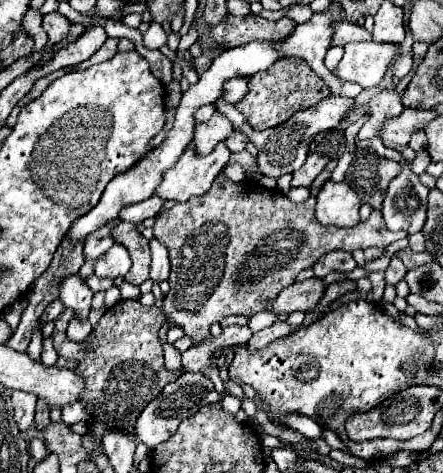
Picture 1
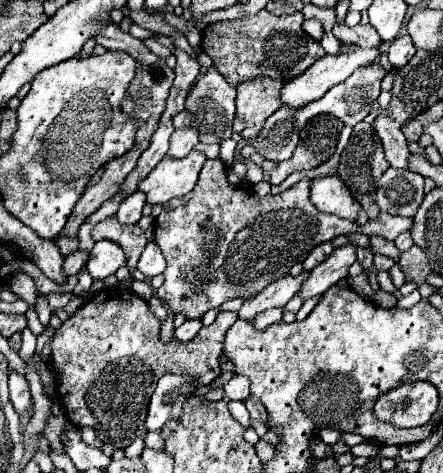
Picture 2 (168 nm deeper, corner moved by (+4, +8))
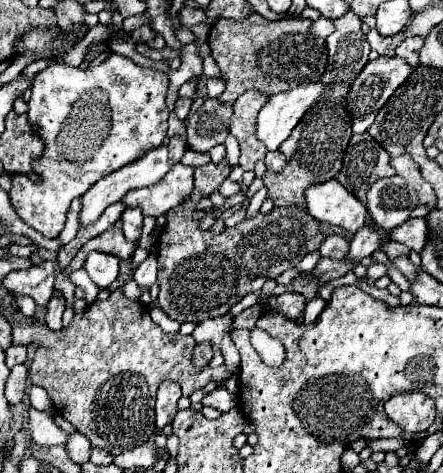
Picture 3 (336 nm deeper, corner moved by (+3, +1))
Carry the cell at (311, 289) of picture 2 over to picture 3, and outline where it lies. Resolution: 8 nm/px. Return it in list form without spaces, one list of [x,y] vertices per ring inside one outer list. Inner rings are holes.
[[[362,227],[354,239],[350,241],[350,251],[346,255],[346,261],[358,265],[364,257],[372,255],[378,249],[378,243],[382,239],[382,235],[386,235],[388,231],[384,231],[382,227]]]

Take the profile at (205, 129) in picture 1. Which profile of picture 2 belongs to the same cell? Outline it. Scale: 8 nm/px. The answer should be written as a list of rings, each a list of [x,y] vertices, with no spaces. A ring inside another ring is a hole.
[[[179,128],[169,138],[167,156],[169,158],[183,158],[193,150],[193,146],[197,142],[199,142],[199,134],[195,128]]]

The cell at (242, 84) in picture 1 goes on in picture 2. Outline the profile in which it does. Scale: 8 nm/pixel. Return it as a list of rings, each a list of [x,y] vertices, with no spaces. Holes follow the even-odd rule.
[[[211,66],[207,74],[201,76],[191,88],[185,100],[185,110],[191,114],[191,126],[199,132],[199,140],[205,144],[213,144],[213,142],[219,144],[231,138],[233,134],[231,126],[235,118],[235,88],[227,84],[227,80],[217,72],[215,66]]]

